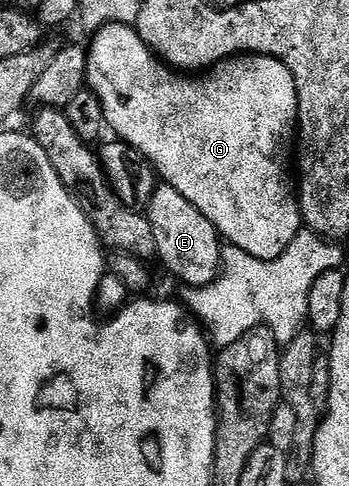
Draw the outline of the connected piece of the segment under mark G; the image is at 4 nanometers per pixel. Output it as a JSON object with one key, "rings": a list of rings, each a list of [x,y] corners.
{"rings":[[[110,23],[107,27],[95,34],[93,42],[88,47],[88,69],[86,81],[90,90],[100,97],[100,105],[104,105],[104,117],[106,126],[111,132],[115,131],[117,138],[123,143],[132,145],[151,165],[154,166],[161,182],[172,185],[180,197],[188,197],[208,221],[217,229],[219,236],[229,246],[246,250],[252,257],[260,259],[274,259],[280,257],[289,248],[289,243],[297,237],[303,229],[302,210],[298,204],[298,192],[296,179],[292,174],[292,152],[296,147],[296,124],[298,121],[298,94],[296,93],[296,81],[292,81],[292,73],[280,61],[276,61],[267,55],[235,55],[229,59],[223,59],[220,65],[215,65],[205,73],[197,77],[191,77],[186,73],[179,73],[175,68],[165,64],[151,51],[148,45],[138,36],[137,30],[129,23]]]}

